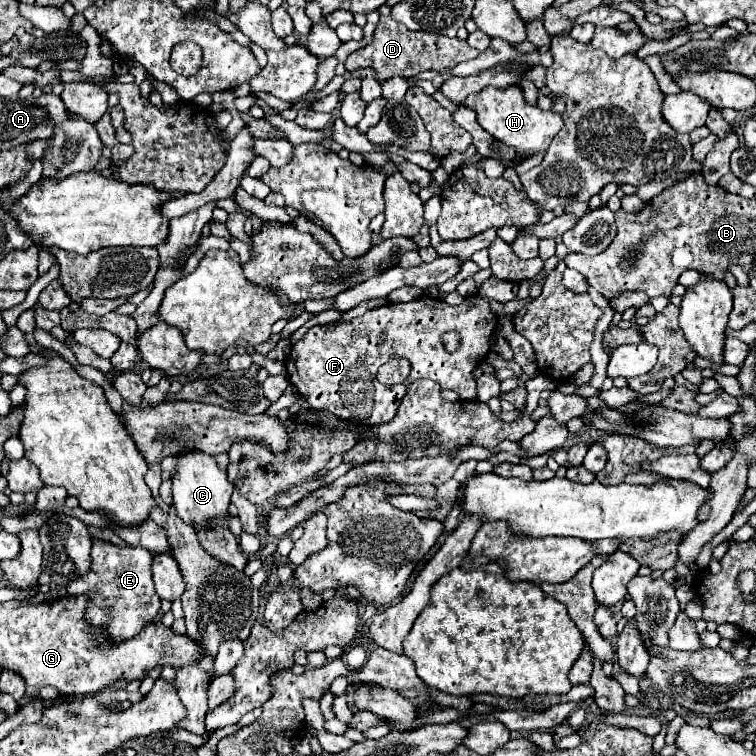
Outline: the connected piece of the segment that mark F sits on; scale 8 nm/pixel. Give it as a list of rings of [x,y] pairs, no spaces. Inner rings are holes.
[[[490,277],[488,281],[484,281],[484,285],[482,285],[482,289],[480,289],[480,293],[476,293],[476,295],[470,295],[470,297],[466,297],[458,307],[452,307],[452,305],[448,305],[446,301],[442,301],[442,299],[434,299],[434,297],[430,297],[430,295],[422,295],[422,297],[418,297],[418,299],[414,299],[414,301],[408,301],[408,303],[386,303],[386,305],[382,305],[382,307],[378,307],[378,309],[372,309],[372,311],[368,311],[366,315],[362,315],[362,317],[358,317],[358,319],[352,319],[352,321],[348,321],[348,323],[342,323],[340,327],[332,327],[332,329],[326,329],[326,325],[316,325],[316,327],[312,327],[292,349],[290,349],[290,355],[288,355],[288,359],[286,359],[286,371],[288,371],[288,379],[290,379],[290,383],[298,389],[298,395],[300,397],[304,397],[308,403],[310,403],[310,409],[324,409],[324,411],[330,411],[330,413],[334,413],[336,417],[340,417],[340,419],[348,419],[350,423],[354,423],[354,425],[366,425],[366,427],[378,427],[378,425],[382,425],[382,423],[388,423],[392,417],[394,417],[394,411],[398,409],[398,403],[400,403],[400,399],[402,399],[402,395],[404,395],[404,391],[406,391],[406,385],[408,383],[412,383],[414,379],[422,379],[422,377],[426,377],[426,379],[432,379],[432,381],[436,381],[436,383],[440,383],[440,387],[442,389],[452,389],[452,391],[456,391],[458,395],[460,395],[460,399],[466,399],[466,401],[472,401],[472,399],[476,399],[476,379],[474,379],[474,375],[472,375],[472,371],[476,369],[476,365],[482,361],[487,355],[488,351],[490,351],[490,347],[488,347],[488,335],[494,331],[494,327],[496,327],[496,315],[492,313],[492,309],[490,309],[490,301],[492,299],[498,299],[498,301],[502,301],[502,303],[506,303],[506,301],[512,301],[514,297],[516,297],[516,291],[518,291],[518,283],[506,283],[506,281],[500,281],[500,279],[494,279],[494,277]],[[450,331],[456,331],[458,335],[460,335],[460,343],[458,343],[458,347],[456,347],[456,351],[446,351],[446,347],[444,347],[444,335],[446,333],[450,333]],[[394,357],[404,357],[404,359],[408,359],[410,361],[410,365],[412,365],[412,369],[410,369],[410,375],[406,377],[406,381],[408,383],[398,383],[398,385],[390,385],[390,387],[386,387],[386,385],[382,385],[382,383],[378,383],[376,381],[376,369],[380,367],[380,365],[384,365],[388,359],[394,359]]]

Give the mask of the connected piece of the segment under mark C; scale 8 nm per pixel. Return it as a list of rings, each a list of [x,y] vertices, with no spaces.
[[[204,453],[180,455],[176,465],[176,475],[172,479],[172,499],[174,509],[180,519],[192,527],[212,529],[216,527],[216,517],[228,515],[228,505],[232,497],[232,483],[226,479],[226,471],[220,471],[214,457]]]

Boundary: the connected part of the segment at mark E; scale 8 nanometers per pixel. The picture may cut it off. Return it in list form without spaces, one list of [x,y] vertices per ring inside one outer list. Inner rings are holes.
[[[94,539],[92,543],[92,569],[86,579],[68,583],[68,595],[88,597],[86,623],[92,627],[92,639],[102,647],[114,647],[122,641],[134,639],[146,625],[154,623],[160,611],[160,599],[152,583],[152,561],[154,555],[144,547],[122,547],[110,541]]]

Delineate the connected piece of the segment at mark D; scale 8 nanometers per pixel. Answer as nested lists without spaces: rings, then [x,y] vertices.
[[[380,17],[374,37],[370,43],[366,43],[362,49],[354,51],[346,59],[346,69],[362,69],[362,67],[372,67],[380,73],[380,79],[388,79],[394,75],[400,77],[412,77],[420,71],[428,69],[442,69],[442,67],[456,67],[462,61],[470,61],[478,57],[478,49],[472,49],[466,41],[458,37],[446,37],[440,33],[428,33],[428,31],[410,31],[402,23],[396,23],[392,17]]]

